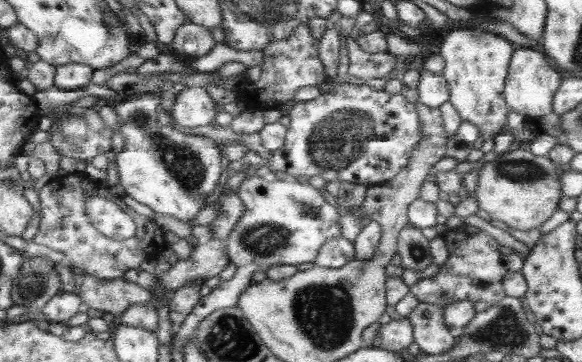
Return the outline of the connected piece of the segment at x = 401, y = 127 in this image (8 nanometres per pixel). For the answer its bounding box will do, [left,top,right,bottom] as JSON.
[267,83,424,187]

